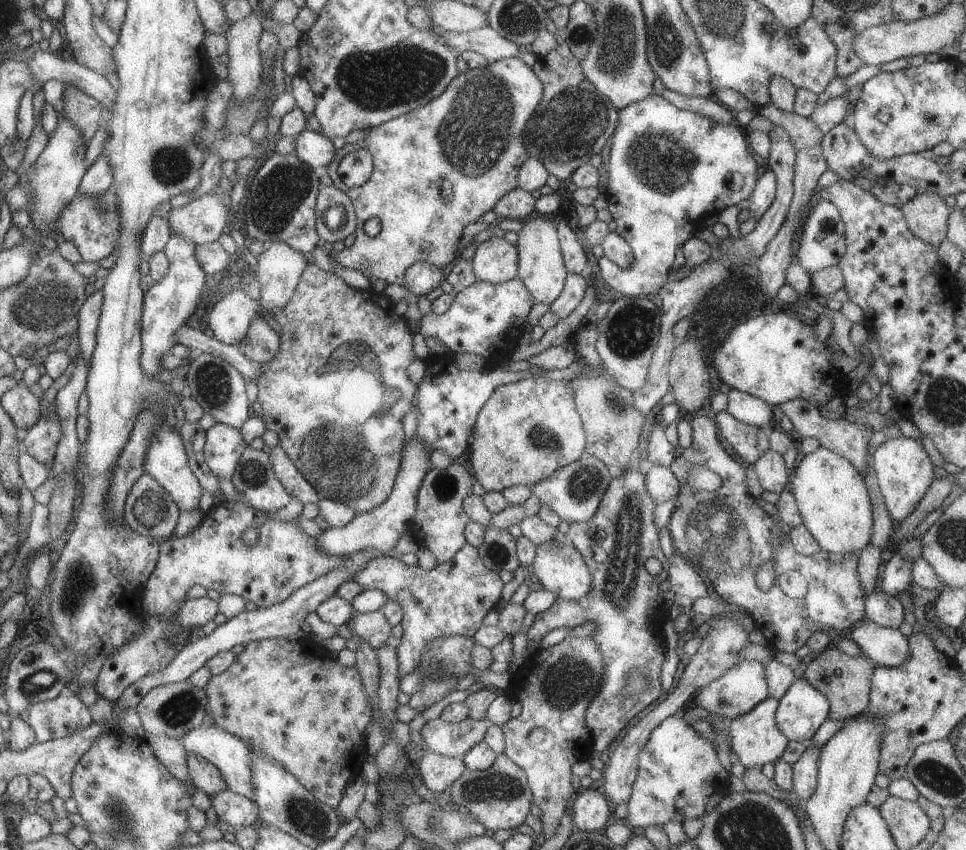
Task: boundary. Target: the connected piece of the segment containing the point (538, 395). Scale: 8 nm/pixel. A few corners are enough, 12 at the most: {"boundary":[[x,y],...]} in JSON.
{"boundary":[[565,379],[497,386],[463,461],[485,492],[584,453]]}

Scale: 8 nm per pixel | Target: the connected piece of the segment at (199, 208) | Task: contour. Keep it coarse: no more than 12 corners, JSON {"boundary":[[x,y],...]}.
{"boundary":[[218,192],[170,208],[170,234],[199,245],[227,231]]}

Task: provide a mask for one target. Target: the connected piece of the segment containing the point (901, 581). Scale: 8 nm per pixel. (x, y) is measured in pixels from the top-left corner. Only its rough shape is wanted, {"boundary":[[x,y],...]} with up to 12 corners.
{"boundary":[[889,555],[879,573],[879,588],[897,597],[911,584],[912,561]]}

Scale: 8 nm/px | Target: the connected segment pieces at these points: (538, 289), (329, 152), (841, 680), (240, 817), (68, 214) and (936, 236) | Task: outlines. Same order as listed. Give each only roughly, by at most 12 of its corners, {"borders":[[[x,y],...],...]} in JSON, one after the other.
{"borders":[[[535,213],[516,231],[516,278],[534,303],[561,294],[567,270],[555,222]],[[306,129],[295,136],[293,152],[316,171],[333,160],[330,138]],[[827,646],[802,676],[828,700],[828,719],[868,707],[875,664]],[[227,788],[210,797],[231,829],[257,824],[257,805]],[[115,186],[75,195],[47,236],[71,242],[81,261],[115,251],[119,212]],[[920,191],[901,205],[907,228],[936,247],[946,238],[950,207]]]}

